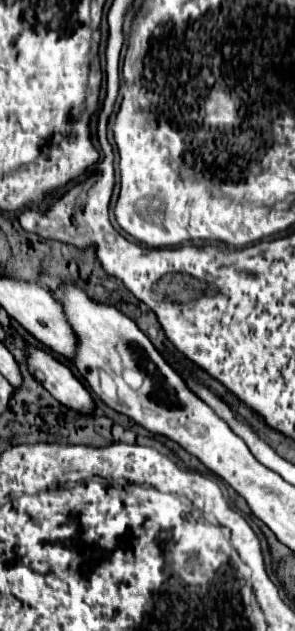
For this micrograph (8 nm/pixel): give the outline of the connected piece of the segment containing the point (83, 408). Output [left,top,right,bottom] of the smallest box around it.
[27,346,95,416]

